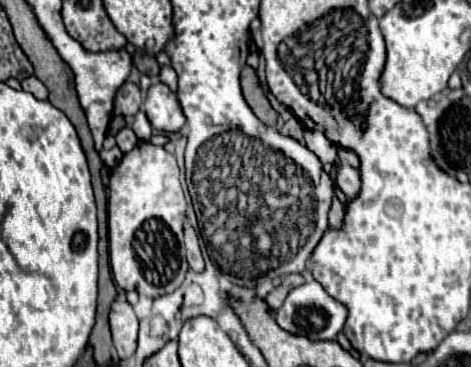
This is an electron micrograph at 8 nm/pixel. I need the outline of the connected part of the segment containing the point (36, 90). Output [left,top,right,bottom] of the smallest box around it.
[22,75,48,99]

